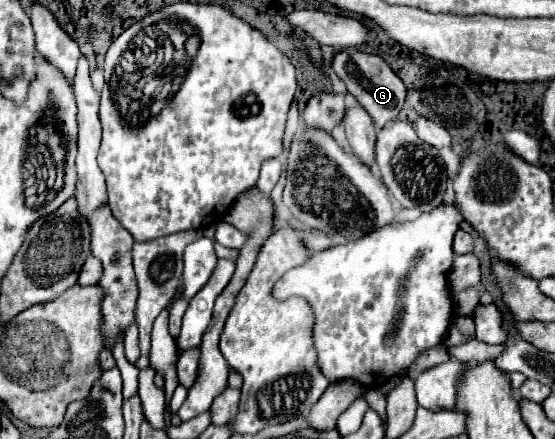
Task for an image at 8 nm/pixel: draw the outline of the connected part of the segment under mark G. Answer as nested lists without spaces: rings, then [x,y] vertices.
[[[335,53],[331,61],[337,77],[347,85],[347,91],[359,101],[359,105],[373,117],[377,127],[383,127],[387,121],[395,119],[405,103],[405,85],[393,73],[393,69],[379,55],[369,53]]]

